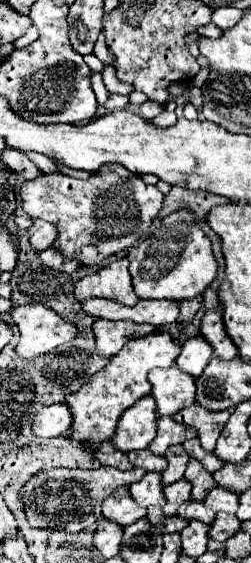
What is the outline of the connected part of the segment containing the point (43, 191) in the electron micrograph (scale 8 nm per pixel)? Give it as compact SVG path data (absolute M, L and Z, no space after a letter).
M105 165L85 181L51 173L25 181L21 187L25 213L59 225L55 247L65 257L79 259L81 265L101 265L129 251L159 215L163 199L165 195L155 185L143 183L121 165Z

